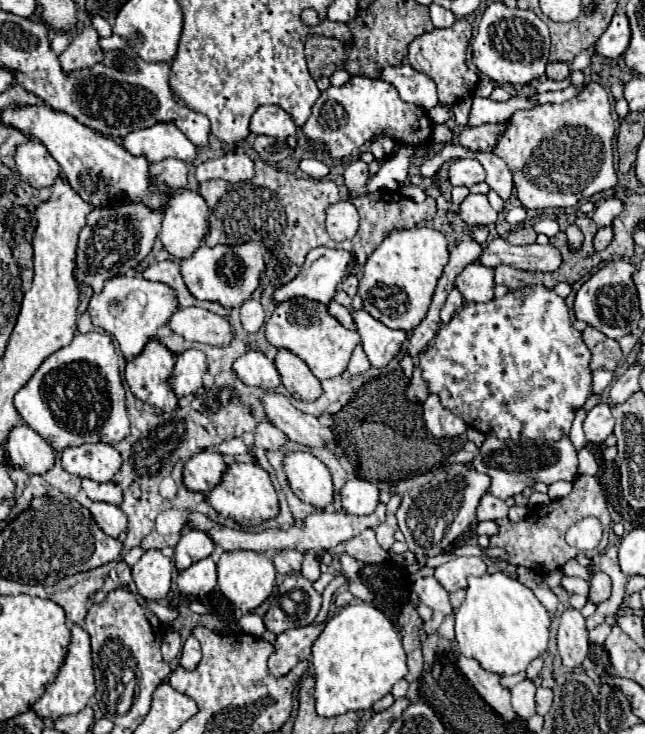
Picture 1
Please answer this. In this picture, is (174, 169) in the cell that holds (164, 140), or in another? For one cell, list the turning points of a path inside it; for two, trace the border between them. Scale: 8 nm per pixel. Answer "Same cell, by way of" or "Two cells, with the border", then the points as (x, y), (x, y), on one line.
Two cells, with the border (149, 163), (162, 162), (162, 160), (165, 160), (166, 158), (175, 158), (176, 160), (182, 160), (182, 162), (187, 162), (189, 164)

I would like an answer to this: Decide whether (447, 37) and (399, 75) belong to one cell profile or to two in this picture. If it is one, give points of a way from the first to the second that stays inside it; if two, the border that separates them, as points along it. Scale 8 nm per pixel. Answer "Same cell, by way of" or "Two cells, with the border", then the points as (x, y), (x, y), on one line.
Two cells, with the border (406, 60), (414, 70), (426, 74), (428, 78), (434, 81), (439, 103)

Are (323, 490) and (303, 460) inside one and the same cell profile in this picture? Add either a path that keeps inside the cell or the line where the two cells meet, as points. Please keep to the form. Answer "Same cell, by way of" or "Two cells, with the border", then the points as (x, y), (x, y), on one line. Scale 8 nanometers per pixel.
Same cell, by way of (306, 478)

